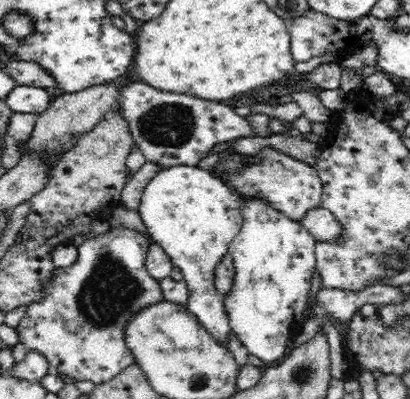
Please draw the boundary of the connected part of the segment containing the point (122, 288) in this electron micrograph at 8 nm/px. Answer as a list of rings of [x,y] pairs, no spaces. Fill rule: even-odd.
[[[125,227],[111,228],[104,235],[85,240],[77,247],[77,261],[69,267],[56,268],[53,271],[53,281],[43,283],[45,297],[28,306],[24,317],[16,326],[18,343],[22,343],[26,351],[33,349],[42,353],[55,373],[73,383],[105,383],[120,375],[125,367],[135,364],[135,358],[124,338],[127,322],[140,309],[164,300],[159,282],[146,270],[146,253],[150,244],[148,236]]]

